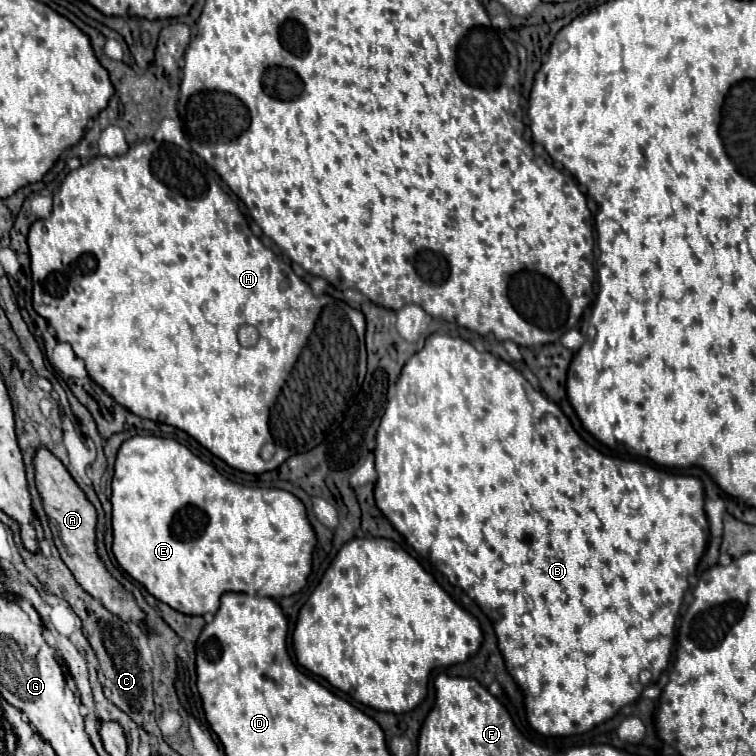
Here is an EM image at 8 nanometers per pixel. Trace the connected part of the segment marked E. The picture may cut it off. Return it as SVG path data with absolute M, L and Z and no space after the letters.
M133 436L125 440L117 452L115 458L115 474L111 482L111 526L113 526L113 554L117 564L139 584L147 588L151 596L161 600L163 604L171 606L173 610L189 616L203 616L203 614L215 614L219 608L219 598L225 592L243 592L243 594L259 594L267 598L283 598L299 592L307 576L311 572L311 552L315 546L315 534L307 522L305 506L301 504L299 498L293 494L279 490L279 488L247 488L241 484L235 484L227 478L223 478L213 466L205 464L199 460L195 454L191 454L183 444L167 438L157 438L157 436Z

